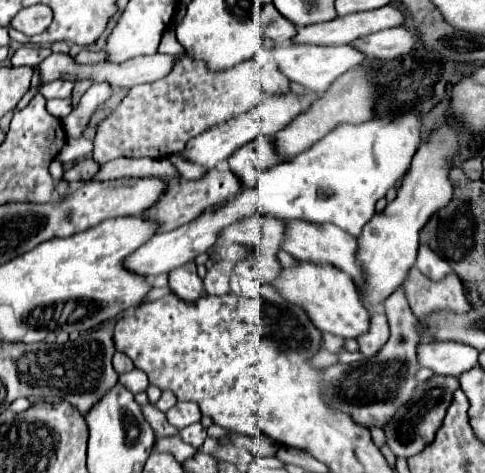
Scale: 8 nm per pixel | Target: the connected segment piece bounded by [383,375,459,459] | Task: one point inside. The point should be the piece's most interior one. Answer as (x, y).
(413, 426)

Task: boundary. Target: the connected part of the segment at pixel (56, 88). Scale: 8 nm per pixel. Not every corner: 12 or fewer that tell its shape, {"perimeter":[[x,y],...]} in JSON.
{"perimeter":[[57,79],[41,87],[45,99],[69,99],[73,81]]}

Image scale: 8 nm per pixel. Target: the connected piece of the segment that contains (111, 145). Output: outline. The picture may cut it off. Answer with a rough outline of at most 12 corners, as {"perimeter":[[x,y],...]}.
{"perimeter":[[183,57],[99,125],[95,163],[161,159],[263,97],[251,61]]}

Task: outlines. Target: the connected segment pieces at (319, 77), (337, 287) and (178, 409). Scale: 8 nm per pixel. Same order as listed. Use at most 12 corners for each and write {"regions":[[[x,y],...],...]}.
{"regions":[[[277,45],[279,71],[323,93],[365,61],[349,45]],[[295,261],[271,285],[323,333],[355,339],[369,313],[353,279]],[[181,401],[171,407],[169,423],[183,429],[201,419],[199,405]]]}

